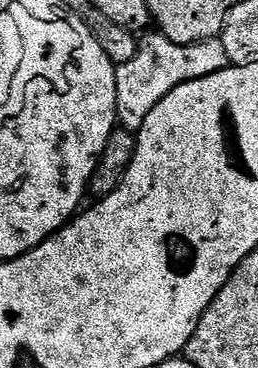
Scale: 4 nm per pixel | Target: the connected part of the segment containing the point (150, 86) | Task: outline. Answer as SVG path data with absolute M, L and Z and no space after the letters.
M148 32L139 39L134 56L116 66L116 121L123 129L138 132L146 116L174 88L190 80L214 76L230 65L219 38L194 44L174 44L164 34Z

